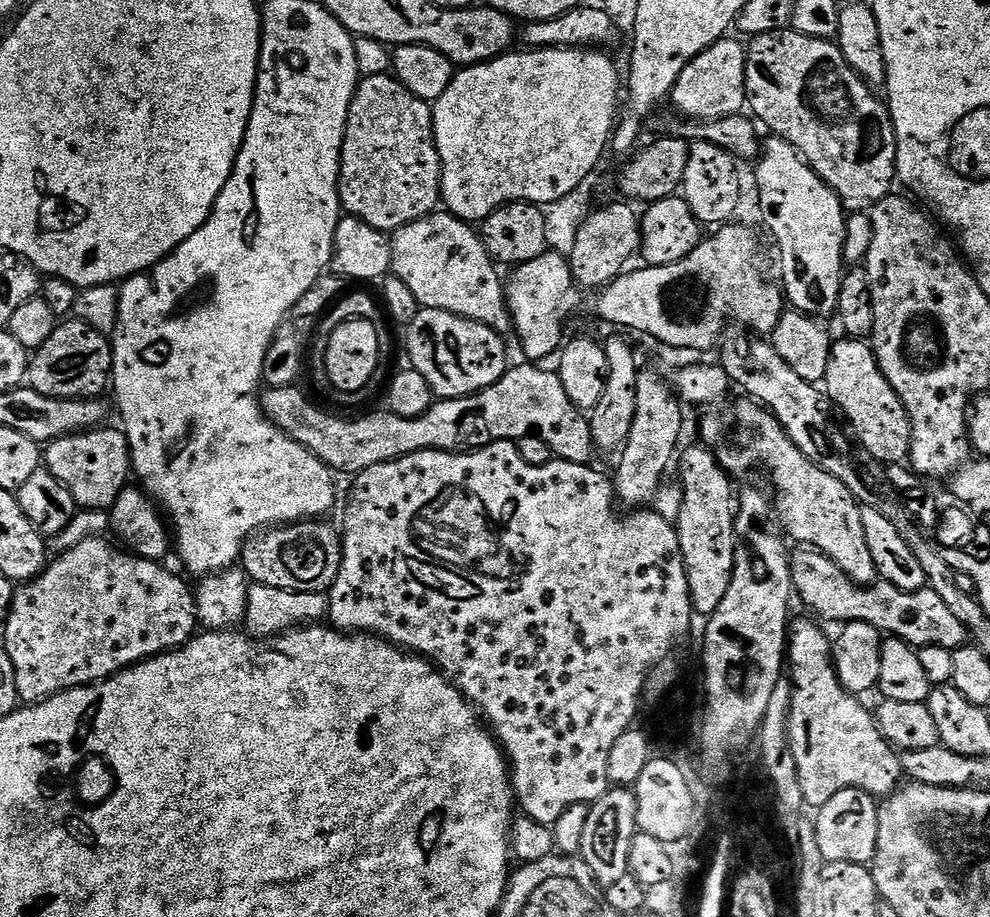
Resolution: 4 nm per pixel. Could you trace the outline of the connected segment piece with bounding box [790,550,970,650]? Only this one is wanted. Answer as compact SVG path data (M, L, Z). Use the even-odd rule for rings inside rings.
M796 550L800 552L793 551L790 556L791 570L792 570L792 587L794 589L795 595L800 596L813 608L814 611L818 612L820 615L825 616L828 620L840 620L839 622L862 622L863 624L869 624L874 626L880 631L885 637L895 638L898 640L903 640L906 644L911 644L913 649L919 650L925 648L926 646L938 646L939 644L943 648L951 648L953 650L957 648L965 647L966 641L969 639L968 628L958 622L958 617L950 610L950 606L946 606L946 602L942 602L942 598L938 598L938 594L933 592L931 588L925 586L920 589L919 592L904 592L901 588L895 588L893 584L887 582L873 582L867 586L862 584L855 584L853 580L845 572L843 572L839 566L836 565L830 557L822 555L821 552L815 550Z

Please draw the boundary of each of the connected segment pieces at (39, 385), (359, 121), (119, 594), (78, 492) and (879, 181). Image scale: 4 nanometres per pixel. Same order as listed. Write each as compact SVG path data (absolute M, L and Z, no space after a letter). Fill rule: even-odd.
M64 318L54 334L31 353L28 362L27 387L63 400L96 398L108 392L112 375L112 342L105 333L84 320Z
M395 75L366 76L357 83L340 159L340 203L347 215L391 234L441 207L440 155L432 129L432 110L429 101L415 96Z
M93 538L78 542L72 549L61 551L51 563L45 567L44 571L34 580L27 581L23 586L15 589L12 597L12 606L8 610L4 628L4 640L2 646L10 654L14 662L16 671L16 689L20 695L20 700L25 705L38 704L42 700L48 700L51 696L56 696L67 688L83 688L86 684L95 684L99 681L115 676L116 673L131 668L132 665L140 663L141 660L150 660L154 656L159 656L161 652L170 652L177 648L184 647L189 640L193 639L198 632L198 621L196 618L196 593L180 576L175 576L168 568L163 568L163 563L155 560L147 560L141 556L133 556L127 550L119 547L111 548L104 538Z
M101 426L53 440L46 448L46 468L74 498L81 509L111 509L130 480L128 439L119 427ZM129 476L129 480L128 480Z
M795 30L751 37L744 61L744 91L751 115L779 139L788 141L808 165L833 188L849 213L870 210L897 183L896 131L892 114L883 99L872 97L873 89L853 70L840 52L839 43L803 36Z

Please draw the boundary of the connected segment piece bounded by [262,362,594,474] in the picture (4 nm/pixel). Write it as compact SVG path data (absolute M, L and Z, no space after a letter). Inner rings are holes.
M523 362L517 366L509 367L508 371L504 373L502 379L498 382L494 382L494 386L490 386L486 390L476 392L472 396L463 396L457 400L445 400L443 398L437 399L433 403L431 408L427 408L421 416L415 416L414 418L402 418L398 414L387 410L381 410L381 412L372 412L369 416L360 416L357 420L343 420L340 416L331 416L328 412L323 412L316 404L311 404L302 393L299 392L299 387L293 386L291 388L268 388L262 396L262 407L264 409L265 416L268 417L272 423L280 427L281 432L285 432L292 440L297 440L302 446L306 446L311 450L314 455L322 461L322 463L328 465L332 469L333 473L340 474L340 472L349 472L349 474L355 474L366 470L370 466L378 466L382 462L390 462L391 460L397 460L403 456L409 456L415 452L459 452L461 454L465 452L471 452L478 448L484 448L487 444L493 444L499 440L511 440L517 442L524 436L534 435L542 439L542 441L549 444L553 453L561 460L569 460L575 464L588 464L591 461L592 452L594 453L594 445L592 443L592 425L586 419L585 413L581 409L574 406L574 402L570 402L570 398L566 394L566 390L562 386L559 375L555 371L547 372L544 366L537 366L532 362Z

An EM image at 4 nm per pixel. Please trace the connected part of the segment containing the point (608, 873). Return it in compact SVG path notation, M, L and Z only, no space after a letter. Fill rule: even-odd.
M628 786L613 787L603 798L589 807L579 855L586 862L586 866L590 866L601 889L607 890L610 886L614 886L614 882L619 882L621 878L629 875L630 842L638 831L637 818L636 793Z

